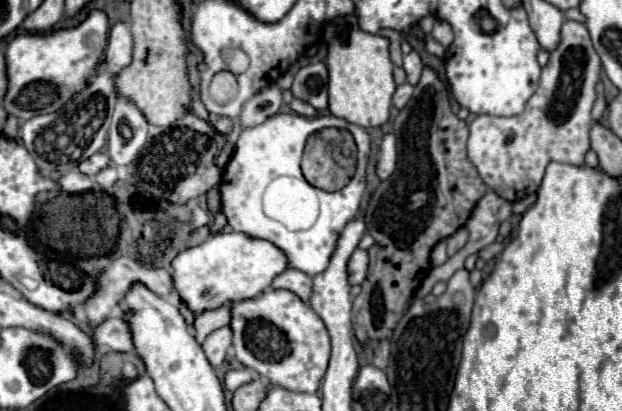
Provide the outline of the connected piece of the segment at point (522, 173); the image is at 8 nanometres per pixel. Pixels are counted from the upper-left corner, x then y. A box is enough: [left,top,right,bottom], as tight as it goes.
[468,21,600,203]

